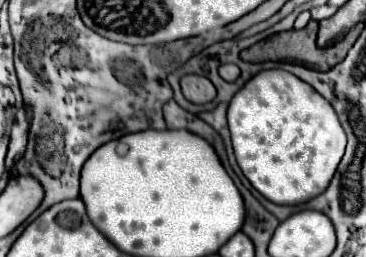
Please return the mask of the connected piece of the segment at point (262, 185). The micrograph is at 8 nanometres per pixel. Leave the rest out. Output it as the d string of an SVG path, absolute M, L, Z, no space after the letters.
M283 69L257 73L227 109L235 159L249 183L277 205L299 205L323 193L345 153L345 131L333 107Z

